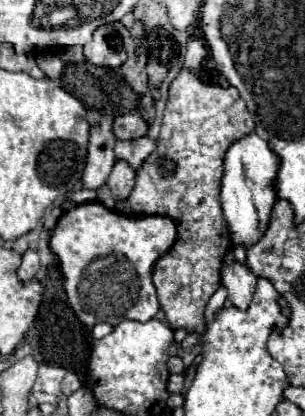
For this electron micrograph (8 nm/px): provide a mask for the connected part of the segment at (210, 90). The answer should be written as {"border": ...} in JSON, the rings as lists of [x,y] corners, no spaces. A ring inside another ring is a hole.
{"border":[[[182,69],[180,75],[170,85],[168,103],[162,119],[162,129],[158,137],[156,151],[136,169],[136,183],[128,197],[132,211],[138,215],[164,215],[176,221],[178,239],[172,249],[162,255],[154,265],[154,287],[158,293],[160,309],[166,313],[170,327],[184,327],[188,331],[204,331],[204,307],[208,299],[220,287],[220,269],[226,253],[230,251],[230,231],[220,207],[220,179],[222,179],[222,159],[230,143],[248,135],[254,129],[254,117],[246,109],[244,99],[238,95],[236,87],[220,87],[202,81],[198,75]]]}

